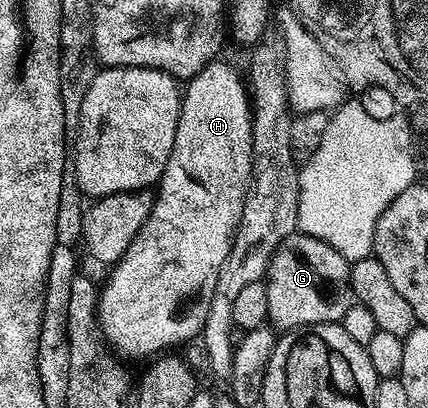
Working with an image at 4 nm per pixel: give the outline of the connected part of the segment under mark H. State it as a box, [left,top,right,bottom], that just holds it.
[98,58,252,357]

